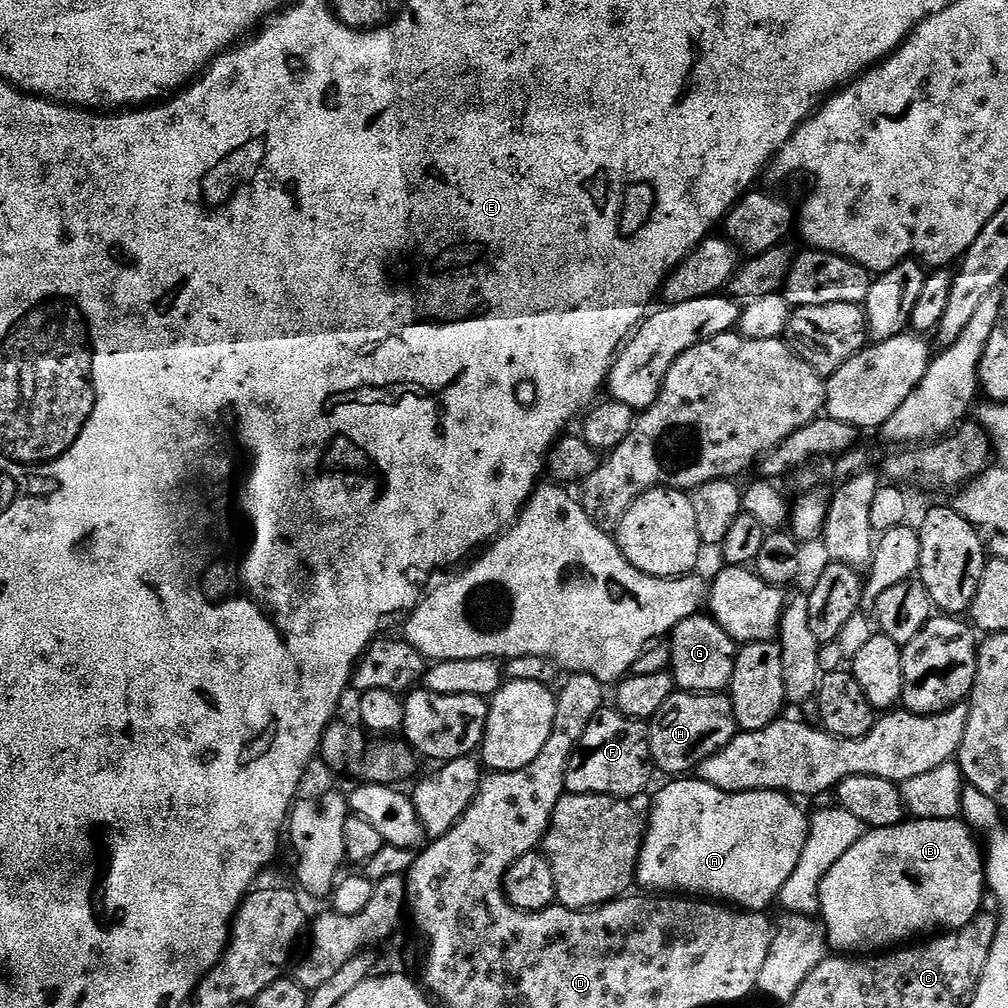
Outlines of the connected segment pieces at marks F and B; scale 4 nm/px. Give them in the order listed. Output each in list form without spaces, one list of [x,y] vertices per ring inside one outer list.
[[[605,706],[586,726],[564,779],[565,789],[572,794],[591,796],[614,796],[633,798],[648,788],[648,779],[654,773],[650,763],[652,755],[648,745],[648,724],[643,720],[632,720],[615,707]]]
[[[912,818],[893,828],[865,831],[864,837],[854,842],[854,846],[850,846],[834,866],[830,866],[830,874],[822,878],[819,915],[824,916],[822,927],[827,947],[836,954],[872,954],[915,941],[919,932],[955,930],[971,924],[981,911],[980,903],[984,896],[986,900],[986,856],[981,841],[979,844],[975,835],[977,833],[960,818]]]

